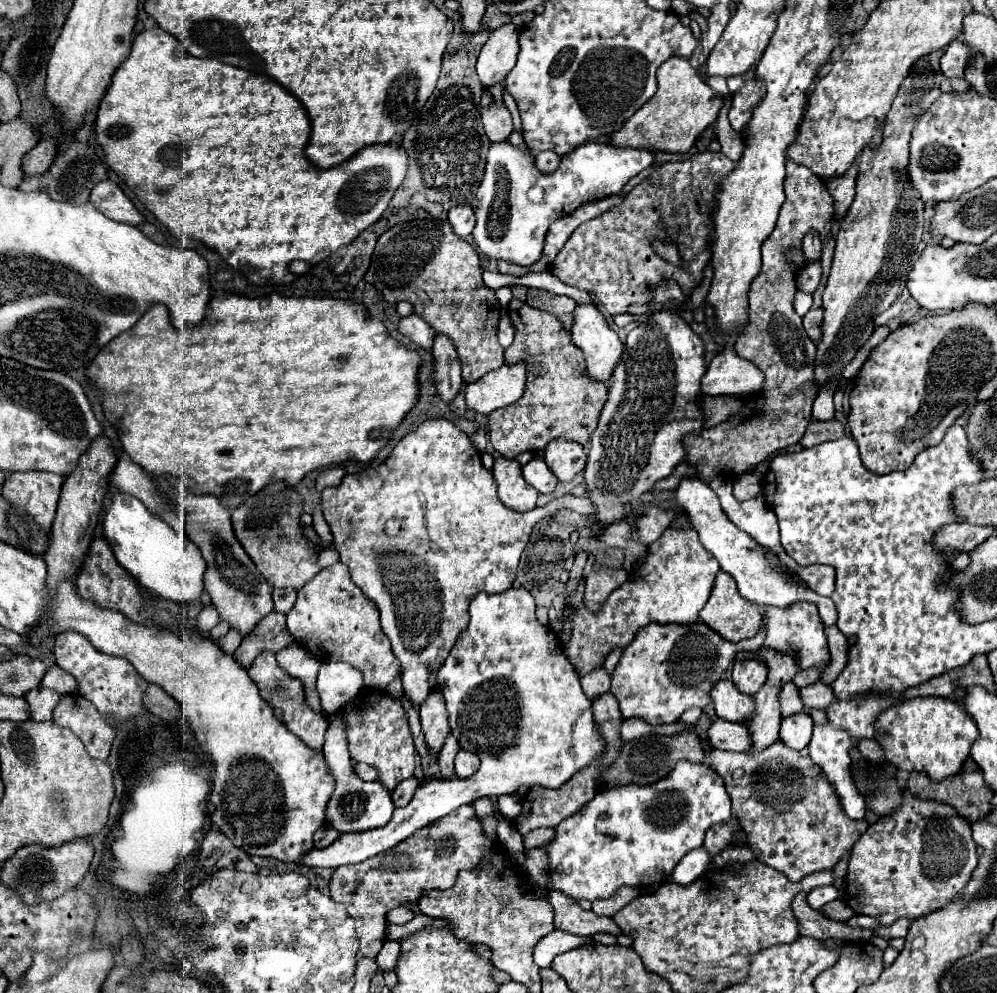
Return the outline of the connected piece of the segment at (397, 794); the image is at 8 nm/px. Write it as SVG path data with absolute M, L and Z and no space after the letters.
M410 777L410 779L404 779L394 791L392 791L392 801L394 801L394 807L404 807L410 803L410 799L414 797L414 791L418 787L418 779L416 777Z

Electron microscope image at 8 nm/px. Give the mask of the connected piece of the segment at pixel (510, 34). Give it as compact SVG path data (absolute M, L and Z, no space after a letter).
M506 23L490 33L490 39L480 51L476 71L482 85L494 85L504 81L504 77L514 69L516 55L520 51L518 45L520 29L514 23Z

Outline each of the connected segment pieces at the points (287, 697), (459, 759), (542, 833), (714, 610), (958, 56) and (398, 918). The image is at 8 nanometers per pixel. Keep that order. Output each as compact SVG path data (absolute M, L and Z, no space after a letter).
M262 651L254 663L250 665L248 669L248 675L250 679L258 685L260 689L260 695L264 701L268 701L276 711L278 715L282 717L284 725L288 727L288 731L292 731L296 737L300 737L310 749L322 749L324 745L324 733L328 729L328 717L314 711L308 703L306 703L306 695L304 695L304 685L300 679L294 679L290 677L288 673L284 673L278 663L276 663L276 657L272 651Z
M460 749L458 755L456 755L456 775L458 777L470 777L472 773L476 773L480 761L476 757L476 753L470 753L470 751L464 751Z
M540 827L540 829L534 829L534 831L526 833L522 839L524 839L526 849L534 849L534 847L540 847L540 845L546 845L548 841L552 841L552 835L554 835L554 829Z
M718 571L714 587L712 587L712 595L708 599L708 603L702 607L700 611L700 621L706 623L712 631L716 631L720 637L724 637L726 641L742 641L748 637L754 637L760 629L762 629L762 613L758 609L756 603L744 599L738 589L736 583L732 581L732 577L724 571Z
M954 39L954 41L946 47L946 51L944 51L942 59L940 59L942 73L944 73L948 79L954 79L954 77L960 79L960 77L964 75L964 67L966 67L968 59L970 59L970 49L968 49L960 39Z
M396 907L396 909L392 909L392 913L388 913L388 921L396 923L396 925L406 925L412 917L414 917L414 913L408 907Z

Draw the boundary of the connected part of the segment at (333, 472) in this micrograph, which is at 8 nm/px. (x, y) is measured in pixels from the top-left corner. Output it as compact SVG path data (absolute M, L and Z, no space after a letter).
M334 467L334 469L326 469L326 471L322 471L322 473L318 475L318 479L316 479L316 491L322 493L324 487L332 487L332 485L340 483L340 479L343 479L344 476L345 470L340 467Z

